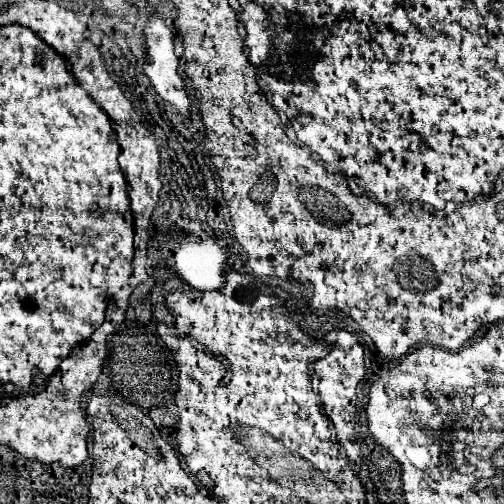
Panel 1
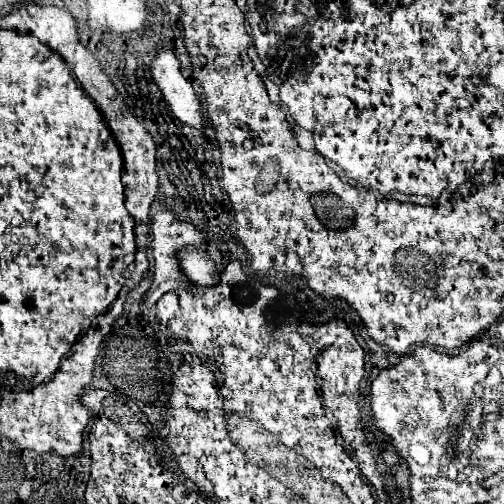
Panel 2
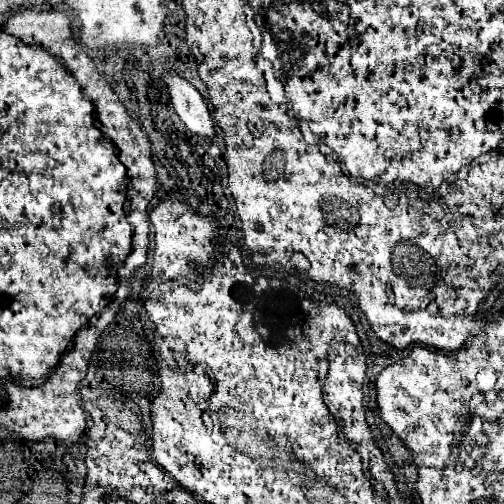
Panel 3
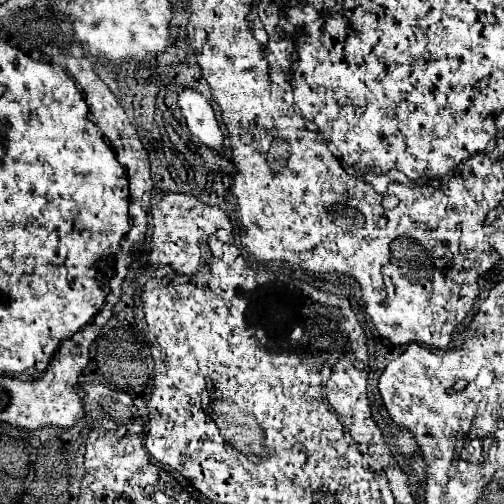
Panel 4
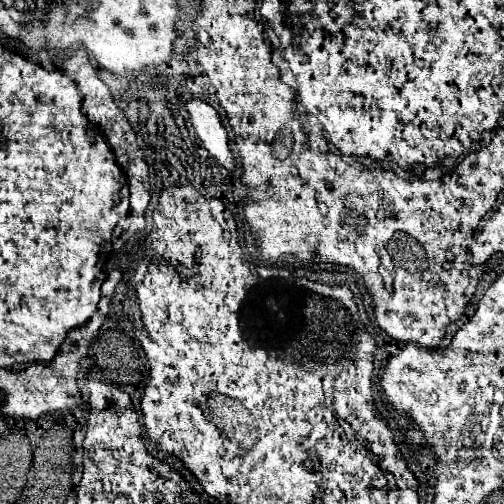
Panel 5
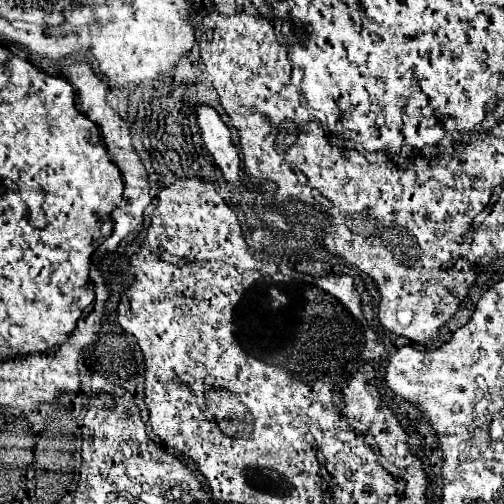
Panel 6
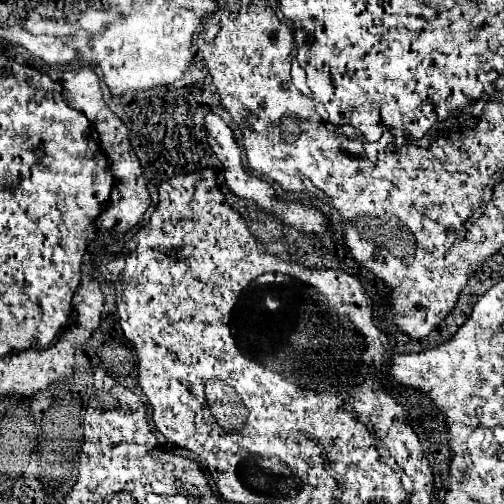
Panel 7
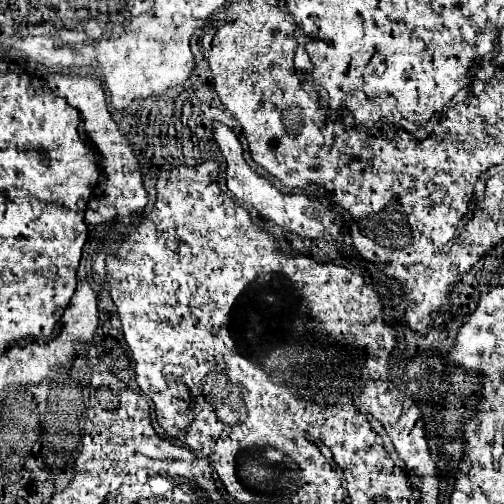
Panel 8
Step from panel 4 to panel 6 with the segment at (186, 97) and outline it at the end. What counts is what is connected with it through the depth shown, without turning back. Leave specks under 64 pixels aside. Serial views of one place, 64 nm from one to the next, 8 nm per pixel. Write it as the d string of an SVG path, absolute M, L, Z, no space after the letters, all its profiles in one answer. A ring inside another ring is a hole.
M194 106L196 122L202 132L202 140L210 150L214 162L222 168L226 180L236 188L246 188L240 182L240 158L230 140L230 130L212 106Z

